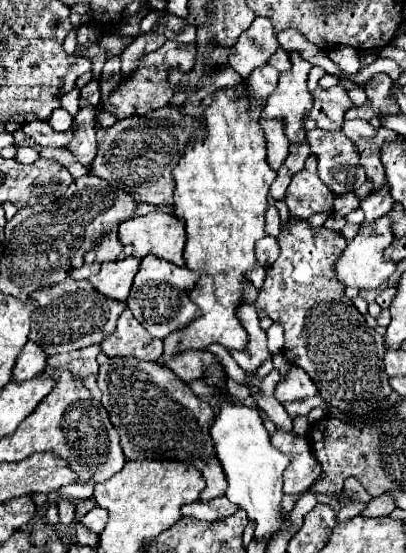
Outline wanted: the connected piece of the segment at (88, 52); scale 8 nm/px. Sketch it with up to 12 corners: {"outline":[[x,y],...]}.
{"outline":[[98,44],[83,50],[93,63],[93,76],[101,74],[105,51]]}

